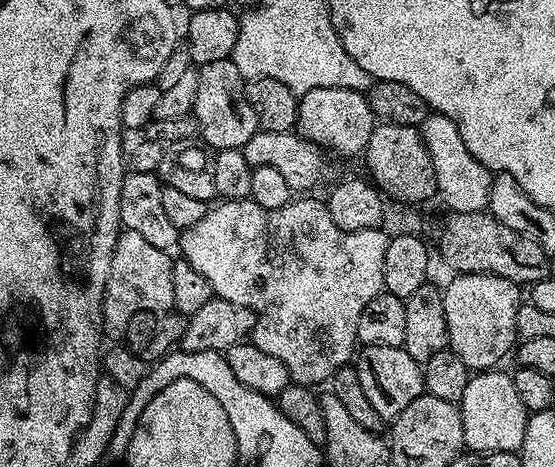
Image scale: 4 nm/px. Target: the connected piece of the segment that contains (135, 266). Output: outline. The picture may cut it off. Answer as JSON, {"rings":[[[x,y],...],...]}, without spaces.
{"rings":[[[122,229],[111,256],[111,272],[107,276],[101,320],[106,335],[120,339],[127,324],[139,312],[169,312],[175,300],[175,280],[171,280],[174,259],[150,242],[143,240],[139,232]]]}

